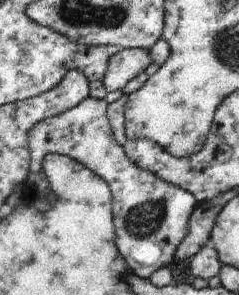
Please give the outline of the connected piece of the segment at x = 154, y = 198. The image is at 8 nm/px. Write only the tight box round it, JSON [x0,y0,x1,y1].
[21,96,197,272]

